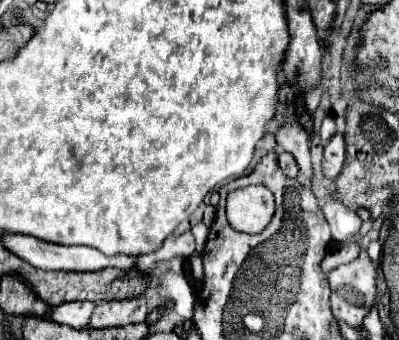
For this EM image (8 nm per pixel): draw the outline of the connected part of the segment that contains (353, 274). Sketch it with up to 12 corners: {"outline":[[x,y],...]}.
{"outline":[[366,249],[328,275],[334,317],[366,317],[378,267]]}

